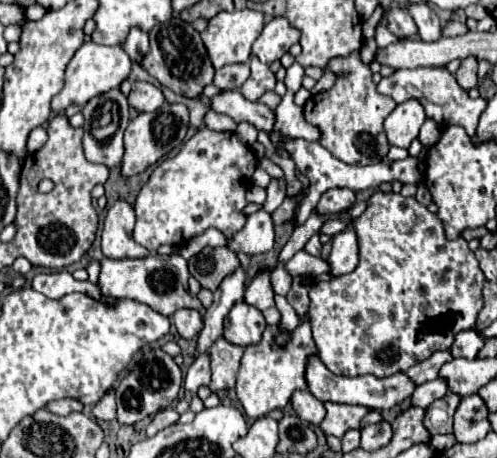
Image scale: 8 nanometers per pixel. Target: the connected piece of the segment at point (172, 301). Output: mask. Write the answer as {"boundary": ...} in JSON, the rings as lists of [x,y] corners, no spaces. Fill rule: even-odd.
{"boundary":[[[149,255],[145,259],[103,259],[100,263],[98,285],[103,297],[127,297],[147,303],[161,315],[173,315],[177,309],[203,309],[201,301],[189,293],[188,263],[181,255]]]}

